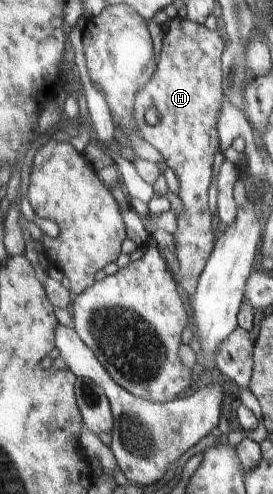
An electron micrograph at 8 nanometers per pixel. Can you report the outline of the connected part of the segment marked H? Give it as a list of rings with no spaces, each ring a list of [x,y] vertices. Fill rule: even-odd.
[[[175,16],[171,18],[164,32],[160,53],[157,55],[156,68],[149,83],[135,94],[134,116],[139,128],[139,135],[147,143],[151,143],[165,160],[167,167],[172,169],[179,180],[179,199],[181,199],[185,213],[176,218],[177,231],[174,233],[176,241],[176,256],[179,262],[178,270],[173,273],[175,281],[185,289],[191,297],[196,290],[198,277],[205,269],[208,257],[212,252],[214,241],[218,235],[215,231],[216,218],[211,216],[207,206],[207,192],[211,180],[213,156],[219,149],[217,131],[218,115],[224,95],[222,94],[222,53],[224,41],[217,30],[210,30],[206,26],[193,23],[189,18]],[[157,109],[160,115],[159,123],[150,126],[145,122],[145,111]]]

